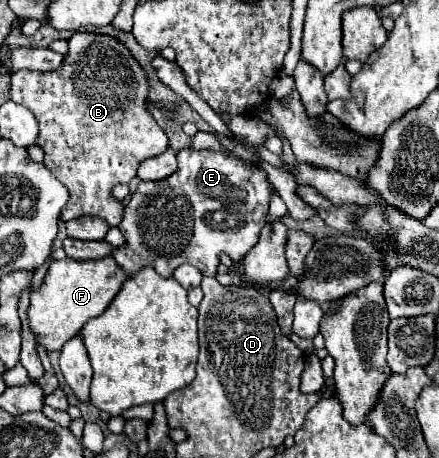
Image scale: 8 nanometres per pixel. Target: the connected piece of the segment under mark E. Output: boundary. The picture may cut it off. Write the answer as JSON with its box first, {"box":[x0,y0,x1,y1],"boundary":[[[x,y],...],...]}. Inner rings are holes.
{"box":[112,150,274,278],"boundary":[[[180,150],[178,170],[170,178],[160,182],[140,182],[138,190],[132,194],[118,226],[126,238],[126,244],[112,250],[112,258],[128,276],[150,264],[160,276],[168,278],[180,264],[186,262],[196,266],[202,274],[214,276],[220,264],[218,256],[222,252],[226,252],[234,262],[240,262],[244,254],[258,242],[260,230],[266,226],[264,218],[268,214],[272,190],[274,188],[268,182],[268,176],[256,162],[246,162],[214,150]]]}

